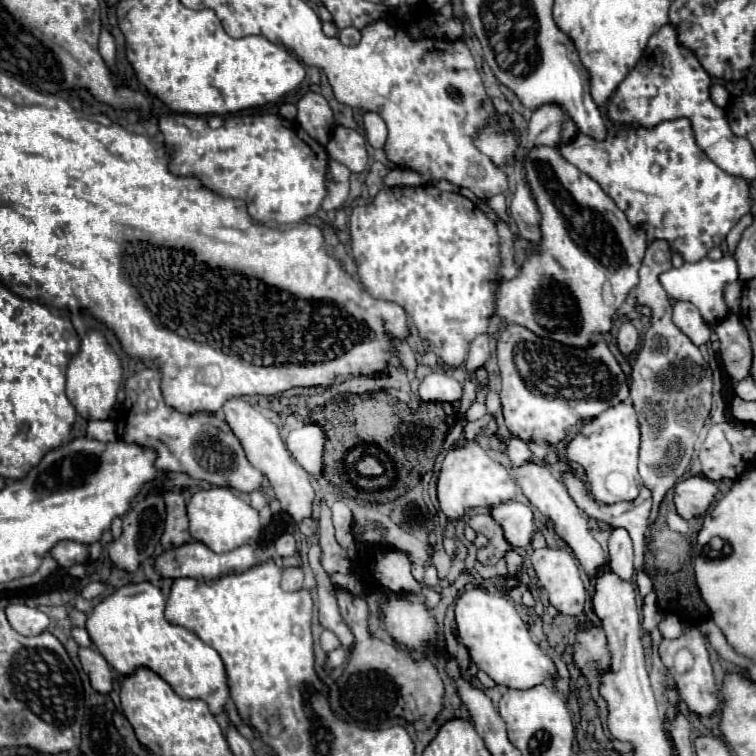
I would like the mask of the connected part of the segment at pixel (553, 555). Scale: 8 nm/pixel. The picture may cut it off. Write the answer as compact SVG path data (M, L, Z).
M564 548L534 550L532 566L542 588L550 596L550 604L562 614L580 614L586 602L586 590L580 580L576 558Z

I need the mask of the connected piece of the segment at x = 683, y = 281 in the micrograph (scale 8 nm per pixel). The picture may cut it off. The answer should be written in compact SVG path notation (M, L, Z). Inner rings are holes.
M726 256L726 258L720 258L720 260L704 258L696 264L684 262L680 268L670 268L668 272L664 272L660 276L660 282L662 282L664 290L668 292L670 300L674 300L674 302L676 300L692 302L700 310L704 320L712 326L716 326L728 314L728 308L722 300L722 290L728 282L734 282L734 280L738 280L738 266L736 266L736 260L732 256Z

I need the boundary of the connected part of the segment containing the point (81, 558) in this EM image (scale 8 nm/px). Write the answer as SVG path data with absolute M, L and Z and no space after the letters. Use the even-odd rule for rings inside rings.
M64 540L64 542L58 542L52 550L50 550L52 558L56 558L56 562L68 570L76 564L86 564L90 554L88 554L88 546L86 544L80 544L80 542L70 542L70 540Z

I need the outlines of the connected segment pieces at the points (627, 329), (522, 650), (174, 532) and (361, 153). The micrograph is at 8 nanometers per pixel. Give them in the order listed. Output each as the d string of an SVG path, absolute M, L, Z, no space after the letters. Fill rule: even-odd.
M624 320L620 330L618 330L618 348L620 348L620 352L622 354L632 354L638 346L638 340L640 340L640 334L634 328L634 324L630 320Z
M468 588L456 600L456 626L472 662L496 684L508 688L532 688L554 676L552 660L530 638L526 624L508 598L490 594L482 588Z
M164 492L164 500L166 500L168 516L166 516L166 528L160 542L164 550L168 550L174 546L186 544L190 540L190 532L188 532L188 516L186 516L184 498L176 492Z
M344 126L344 130L336 130L334 134L340 134L338 138L334 136L328 144L328 152L330 152L330 158L336 158L338 162L342 162L344 166L348 166L354 174L362 174L368 170L368 150L366 150L366 140L362 134L358 134L356 130L350 130Z

